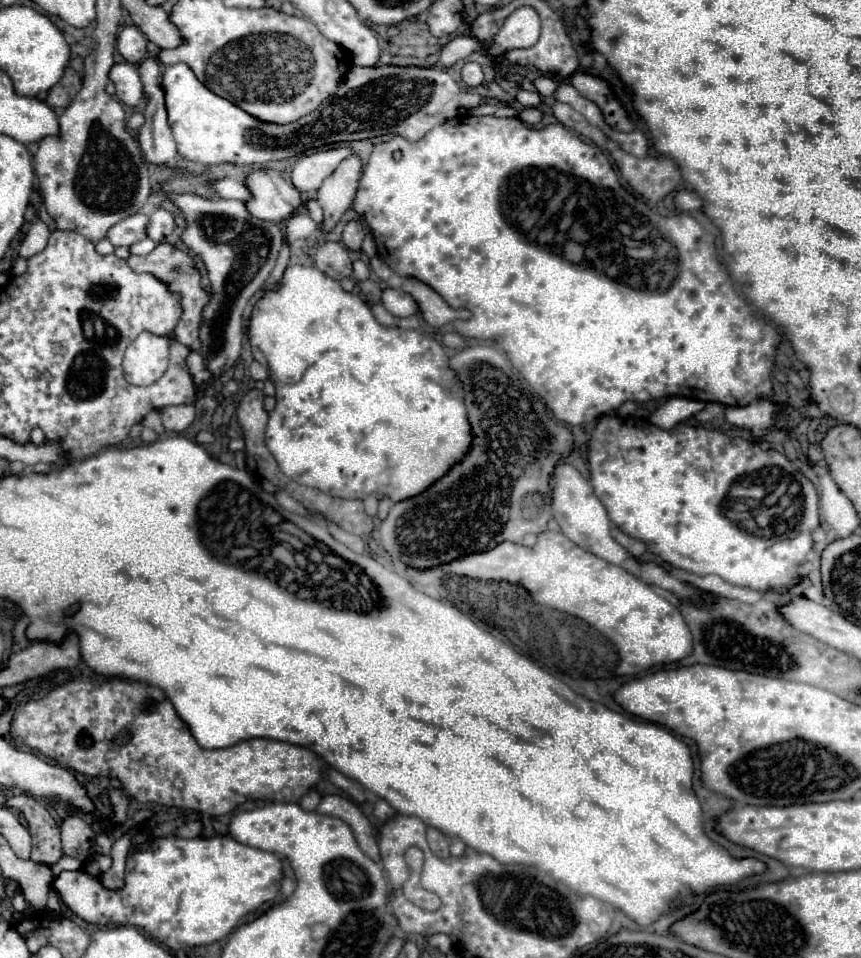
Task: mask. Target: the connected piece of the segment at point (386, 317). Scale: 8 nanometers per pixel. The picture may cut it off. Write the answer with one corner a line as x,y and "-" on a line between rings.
373,304
371,310
373,310
373,314
375,314
375,318
377,318
379,324
383,324
383,326
395,326
395,324
397,324
397,318
391,316
391,314
383,308
383,304

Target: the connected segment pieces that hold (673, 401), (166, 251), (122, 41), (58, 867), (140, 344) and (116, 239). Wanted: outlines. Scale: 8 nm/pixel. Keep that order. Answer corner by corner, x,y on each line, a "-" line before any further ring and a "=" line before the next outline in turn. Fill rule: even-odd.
673,396
659,410
655,410
651,414
649,422
655,424
655,426
659,426
659,428
663,428
663,430
669,430
669,428
677,426
679,422
691,418
695,414
695,408
705,408
705,402
=
159,244
151,254
147,256
129,256
127,264
135,270
135,272
149,272
153,276
157,276
159,280
163,280
165,284
169,284
169,288
177,294
181,294
181,304
183,304
183,316
181,322
177,324
173,338
179,340
181,344
189,346
191,350
199,350
201,342
199,342
199,326
201,326
201,310
203,306
209,302
209,294
201,288
201,276
199,270
193,266
193,260
189,258
189,254
173,248
171,244
=
125,26
117,36
117,50
127,62
139,64
147,52
147,38
137,26
=
64,855
56,864
51,866
53,878
57,877
63,870
74,871
81,869
83,862
77,858
=
149,332
139,334
137,340
125,350
125,380
135,386
147,386
159,380
169,364
167,350
169,340
165,336
155,336
=
137,212
135,216
129,216
125,220
121,220
119,224
115,224
107,238
111,240
113,246
133,246
135,242
141,242
147,238
147,224
149,224
149,216
143,212

